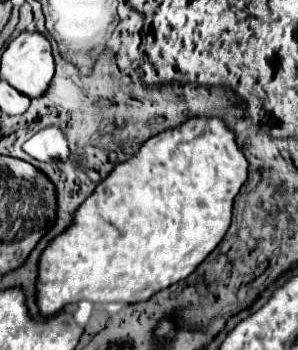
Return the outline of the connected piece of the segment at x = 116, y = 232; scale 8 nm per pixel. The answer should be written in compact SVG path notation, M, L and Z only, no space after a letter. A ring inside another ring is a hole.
M198 117L188 119L184 125L172 129L172 131L164 131L164 133L148 139L132 159L116 165L116 169L76 209L72 225L66 227L60 235L56 235L46 245L46 249L42 251L40 261L38 261L38 281L36 281L36 303L38 303L40 315L50 317L56 311L60 313L66 305L78 303L78 301L84 301L84 299L92 301L92 303L100 303L100 305L104 305L104 303L140 303L140 301L150 299L158 291L186 279L208 257L208 253L222 241L224 233L228 231L230 217L232 217L232 203L234 203L234 197L238 195L242 183L246 181L246 175L248 175L248 161L244 159L242 151L238 149L236 141L234 141L234 133L216 117L212 117L212 119L198 119Z

